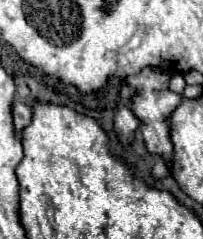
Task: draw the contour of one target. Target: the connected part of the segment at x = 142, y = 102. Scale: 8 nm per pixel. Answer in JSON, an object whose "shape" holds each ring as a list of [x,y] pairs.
{"shape":[[[142,68],[140,74],[134,76],[126,76],[124,84],[130,86],[136,94],[132,96],[132,112],[134,116],[140,120],[140,132],[144,136],[146,148],[150,154],[160,154],[164,156],[168,162],[172,158],[172,140],[170,140],[170,116],[172,112],[180,106],[182,102],[182,94],[176,94],[168,88],[170,82],[170,74],[158,68]]]}

